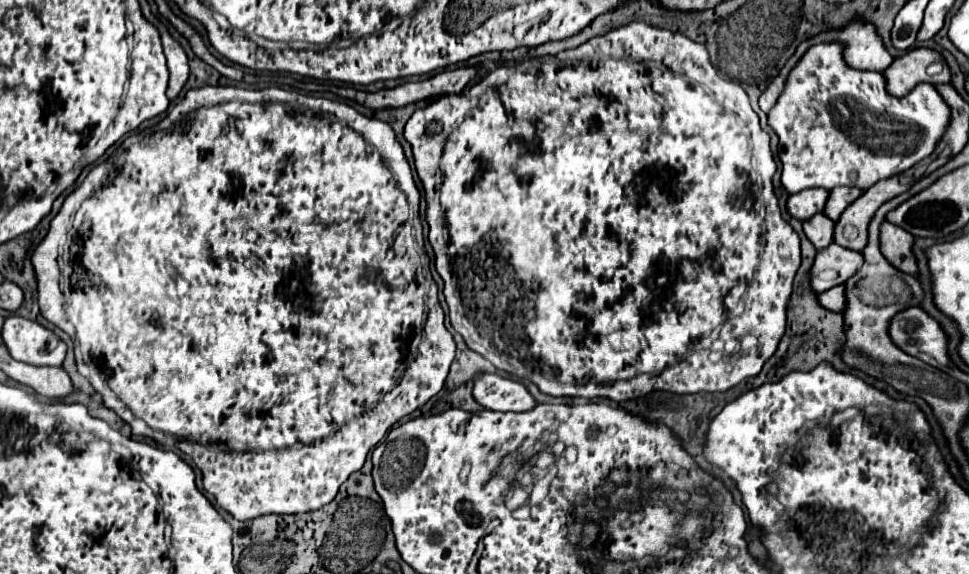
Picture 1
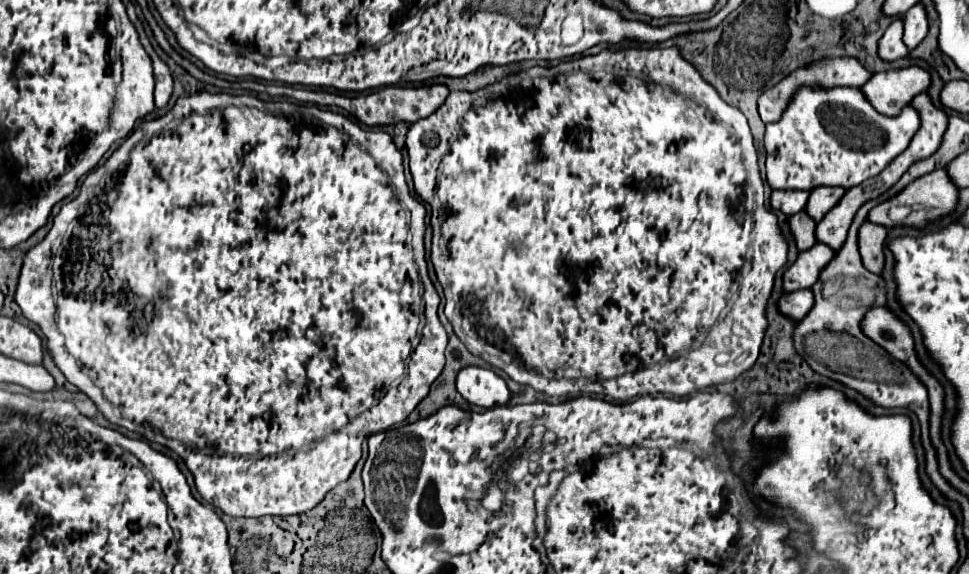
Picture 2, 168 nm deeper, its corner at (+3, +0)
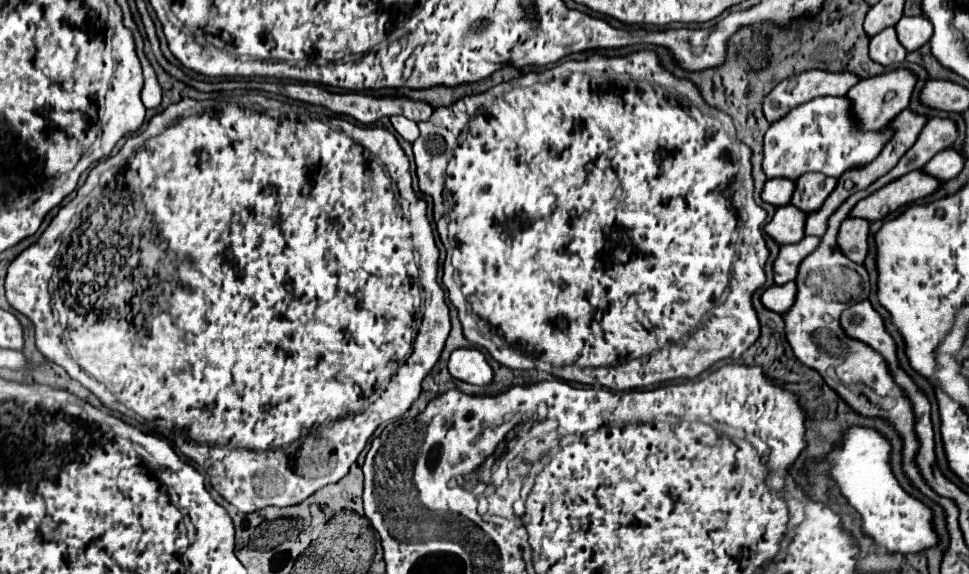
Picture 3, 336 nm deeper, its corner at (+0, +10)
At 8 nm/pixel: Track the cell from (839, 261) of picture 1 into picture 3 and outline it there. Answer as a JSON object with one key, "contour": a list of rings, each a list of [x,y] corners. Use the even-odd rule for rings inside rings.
{"contour":[[[805,236],[797,244],[783,244],[779,258],[775,260],[775,284],[787,284],[797,278],[799,264],[819,246],[817,236]]]}

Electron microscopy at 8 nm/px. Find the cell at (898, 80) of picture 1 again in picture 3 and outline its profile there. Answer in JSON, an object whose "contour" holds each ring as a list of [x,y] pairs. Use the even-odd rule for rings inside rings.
{"contour":[[[897,68],[897,70],[885,72],[885,74],[877,74],[877,76],[859,80],[847,92],[847,96],[851,96],[851,100],[855,104],[855,116],[859,116],[859,120],[863,120],[863,128],[883,128],[889,122],[893,122],[895,116],[909,106],[915,84],[917,84],[915,72],[911,72],[907,68]]]}

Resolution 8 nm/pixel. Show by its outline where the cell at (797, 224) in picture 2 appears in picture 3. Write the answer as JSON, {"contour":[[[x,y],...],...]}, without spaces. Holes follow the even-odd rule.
{"contour":[[[793,204],[779,206],[773,220],[765,226],[765,232],[779,244],[793,244],[805,238],[805,220],[807,214]]]}

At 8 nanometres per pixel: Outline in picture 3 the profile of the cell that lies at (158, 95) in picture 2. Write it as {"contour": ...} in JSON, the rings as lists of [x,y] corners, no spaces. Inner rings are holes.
{"contour":[[[125,14],[125,24],[133,30],[133,36],[135,36],[135,40],[139,42],[137,52],[139,52],[139,60],[141,60],[141,64],[143,64],[143,76],[145,76],[143,104],[145,104],[147,108],[157,108],[157,106],[161,104],[161,98],[163,98],[163,88],[161,88],[161,84],[159,84],[159,80],[157,80],[157,74],[155,74],[151,62],[147,60],[147,56],[145,56],[145,52],[143,52],[143,36],[139,34],[139,30],[137,30],[135,22],[129,18],[129,14]]]}

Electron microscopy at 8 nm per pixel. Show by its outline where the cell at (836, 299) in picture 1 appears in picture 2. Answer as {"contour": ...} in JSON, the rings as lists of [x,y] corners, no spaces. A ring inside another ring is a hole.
{"contour":[[[798,290],[798,292],[790,292],[784,294],[778,300],[778,310],[786,316],[786,318],[794,318],[800,320],[814,304],[814,296],[810,290]]]}

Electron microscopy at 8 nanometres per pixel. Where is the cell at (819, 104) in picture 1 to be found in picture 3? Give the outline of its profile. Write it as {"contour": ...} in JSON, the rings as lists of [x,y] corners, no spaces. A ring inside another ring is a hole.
{"contour":[[[819,96],[799,104],[783,118],[775,120],[765,134],[763,172],[769,178],[797,180],[807,172],[821,172],[825,176],[841,178],[847,170],[871,164],[895,130],[891,126],[879,130],[861,130],[853,114],[853,102],[847,96]]]}

